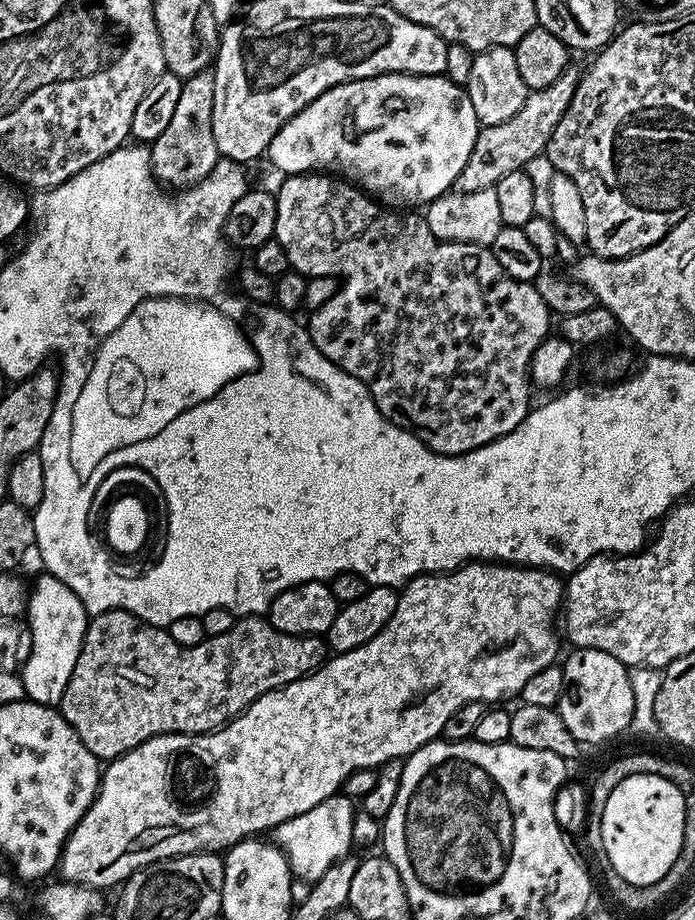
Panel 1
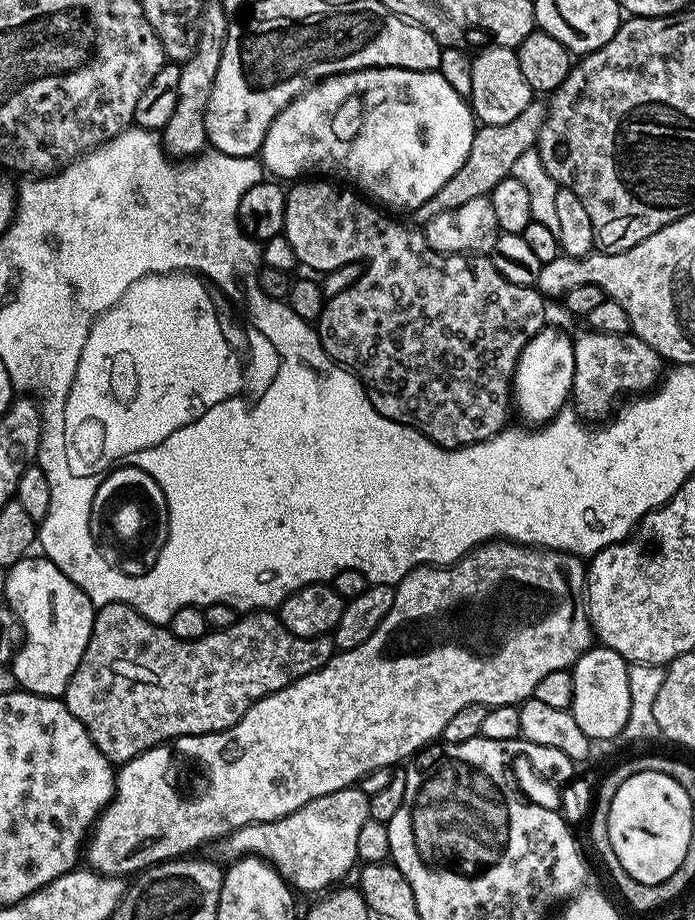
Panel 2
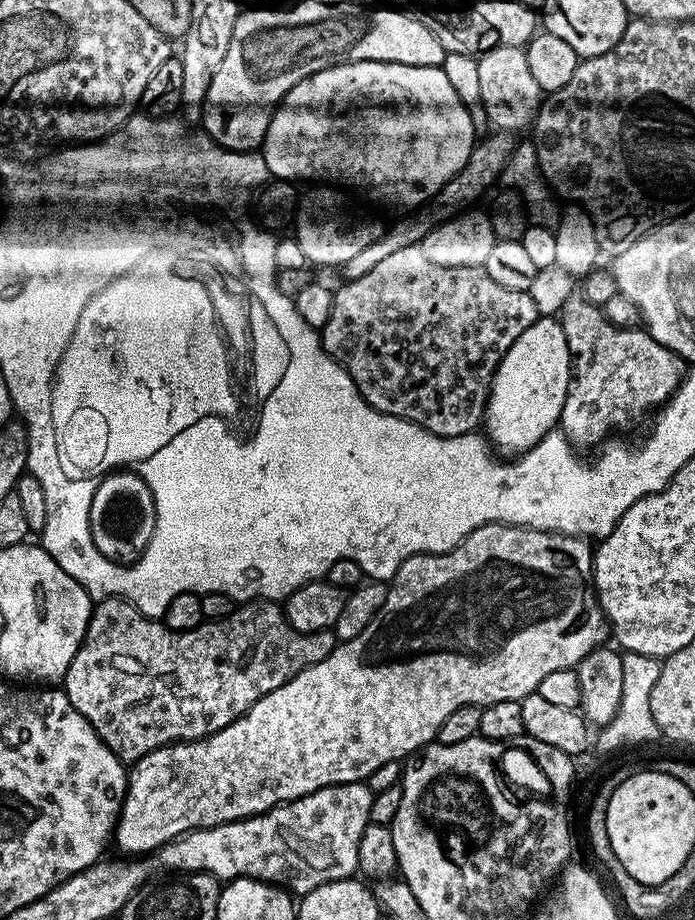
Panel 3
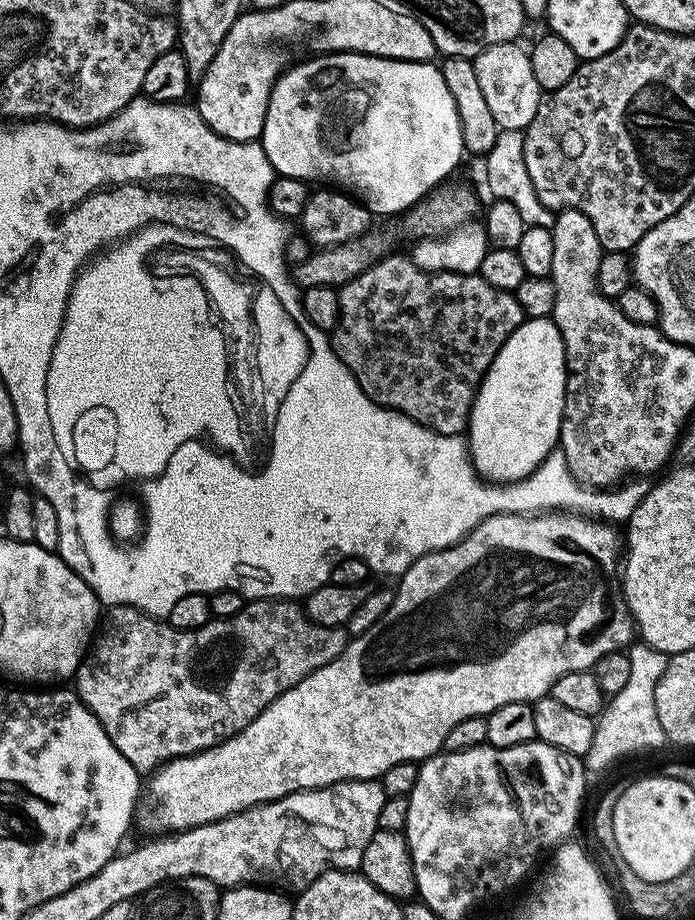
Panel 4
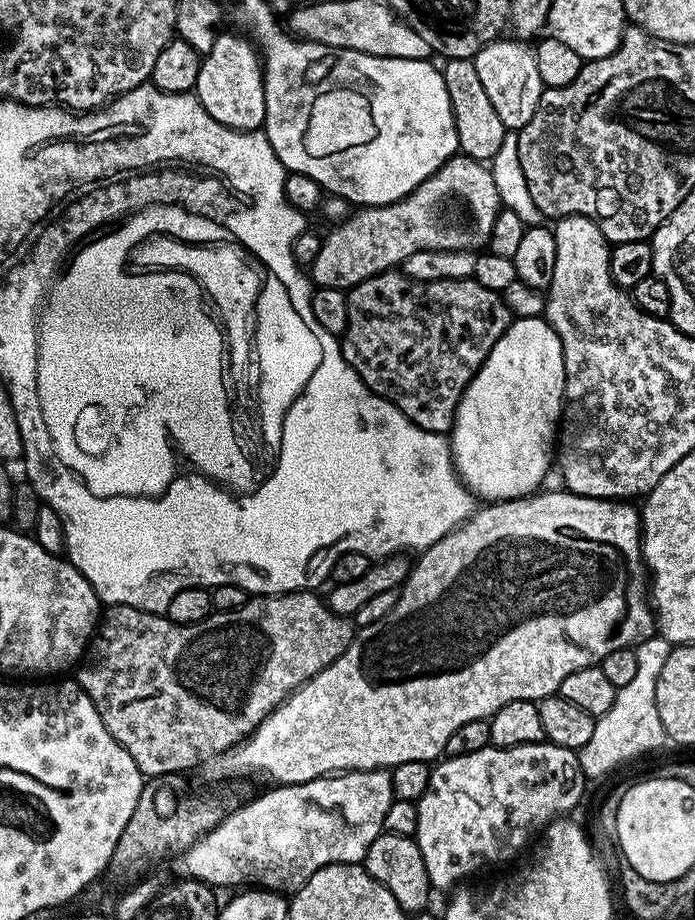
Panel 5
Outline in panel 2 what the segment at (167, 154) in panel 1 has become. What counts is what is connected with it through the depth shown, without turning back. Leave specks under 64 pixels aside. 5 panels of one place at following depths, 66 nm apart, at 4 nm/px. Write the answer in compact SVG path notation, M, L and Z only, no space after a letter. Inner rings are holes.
M219 3L203 5L196 29L196 48L189 60L183 61L178 78L178 106L162 130L164 151L172 158L195 158L208 144L206 114L214 90L214 74L222 62L222 50L230 27L229 13ZM217 4L217 5L216 5ZM228 15L228 16L227 16Z

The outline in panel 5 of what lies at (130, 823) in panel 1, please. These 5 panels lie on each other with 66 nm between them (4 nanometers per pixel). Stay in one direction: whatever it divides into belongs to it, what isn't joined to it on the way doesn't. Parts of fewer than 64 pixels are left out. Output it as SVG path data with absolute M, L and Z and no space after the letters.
M567 490L521 496L519 500L497 500L477 507L472 515L429 548L415 557L408 577L400 585L394 606L378 622L360 628L353 635L350 646L326 670L310 678L300 689L287 696L264 719L243 744L216 757L211 765L216 776L265 776L273 785L301 784L341 772L375 772L391 770L402 762L423 760L432 762L443 753L450 734L466 722L488 720L506 702L515 700L541 701L545 696L557 695L566 674L599 665L614 650L634 649L657 635L656 613L650 603L650 588L646 583L646 565L642 547L642 516L631 508L631 503L615 500L595 500Z

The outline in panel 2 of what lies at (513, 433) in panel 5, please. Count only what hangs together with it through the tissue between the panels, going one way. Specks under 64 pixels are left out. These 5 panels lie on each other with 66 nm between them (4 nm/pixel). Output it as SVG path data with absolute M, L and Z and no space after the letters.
M546 326L522 350L522 354L516 363L516 373L512 375L512 390L510 393L511 403L520 411L520 416L524 420L529 420L529 425L540 426L552 419L557 412L561 411L569 403L572 395L572 383L574 382L574 346L573 337L567 336L560 328Z

